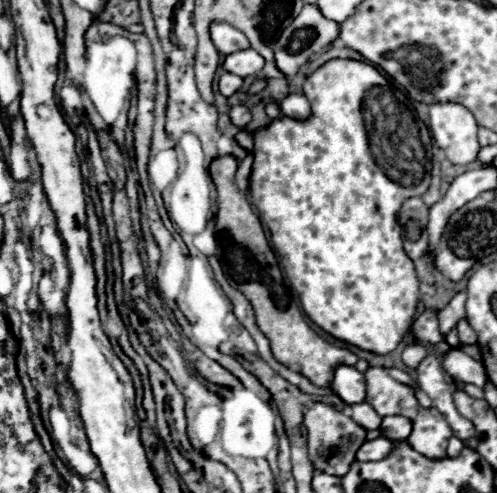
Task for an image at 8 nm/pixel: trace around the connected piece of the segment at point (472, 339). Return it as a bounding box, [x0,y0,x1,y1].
[456,320,476,344]

